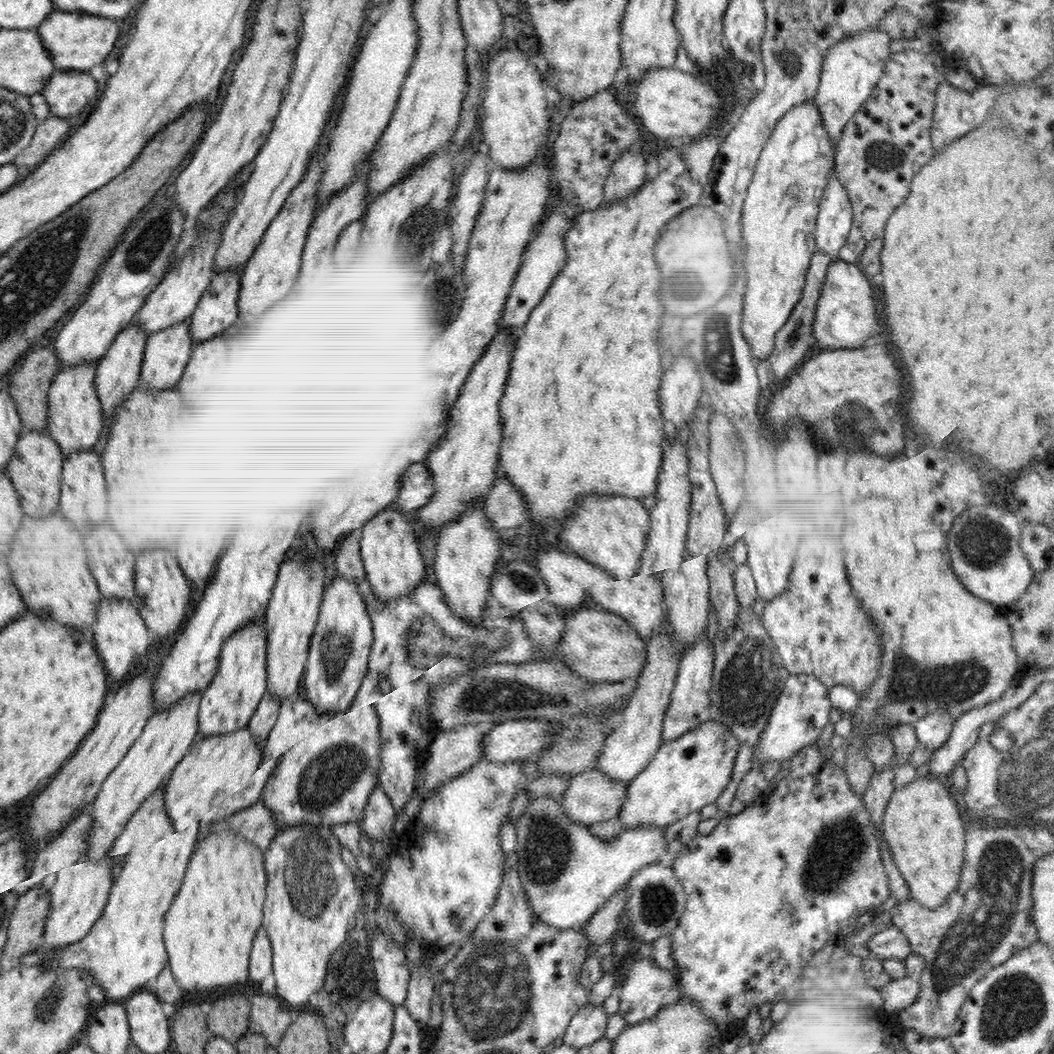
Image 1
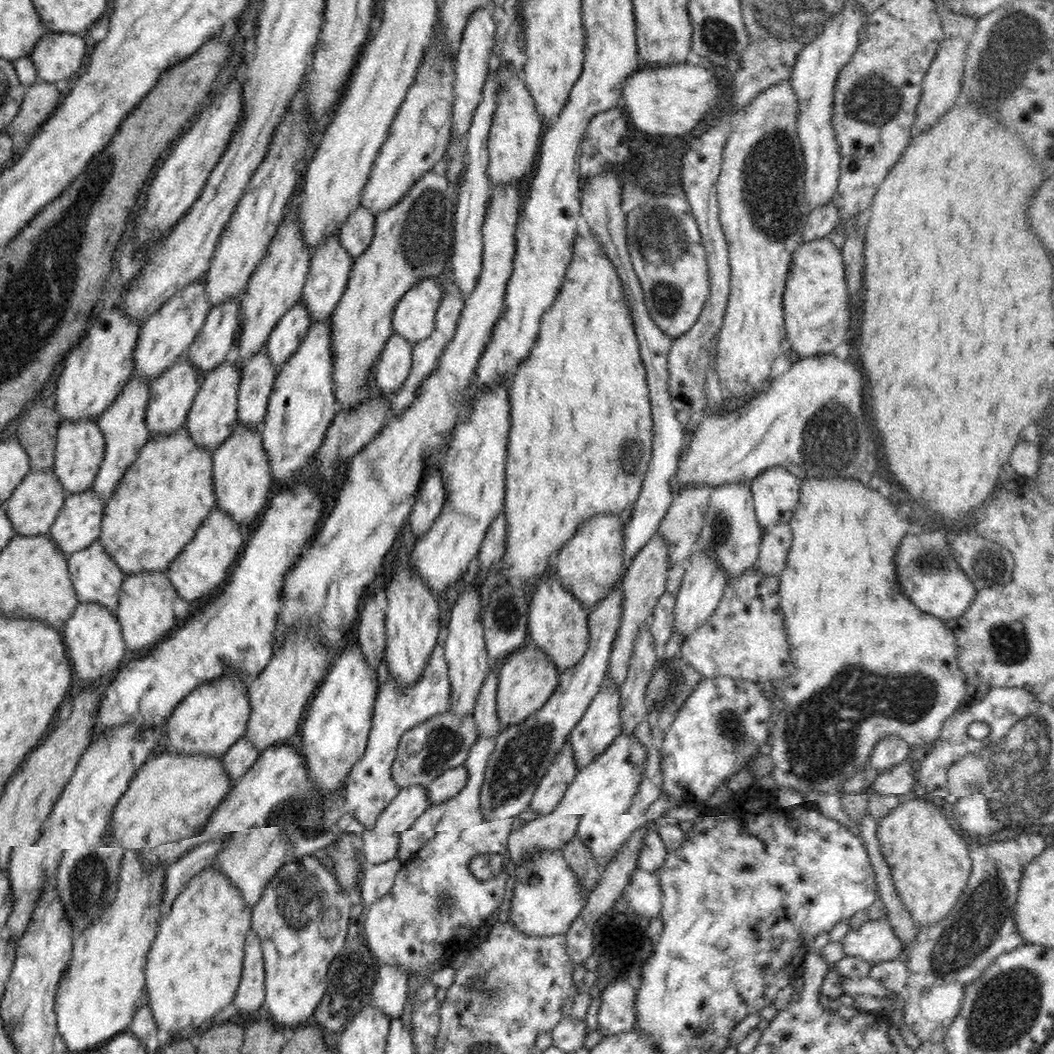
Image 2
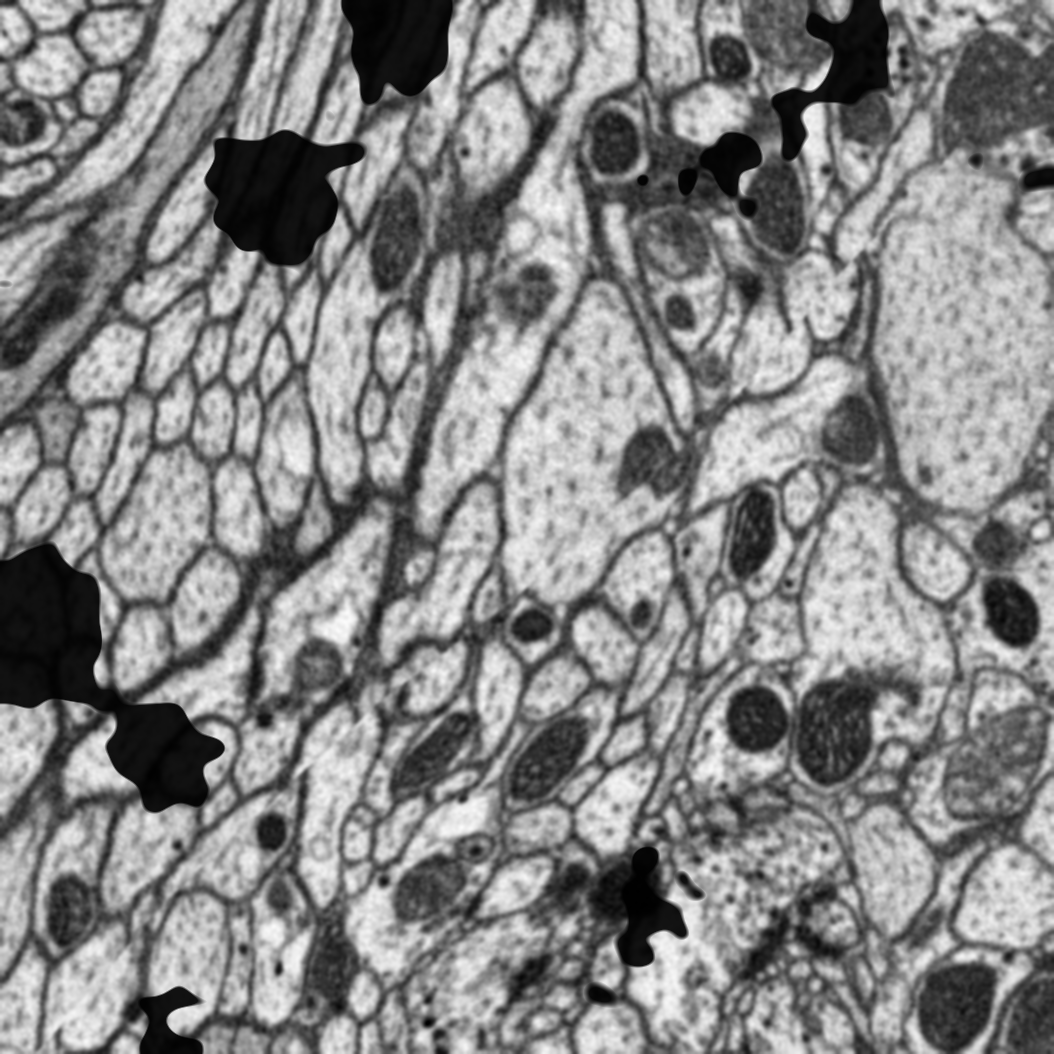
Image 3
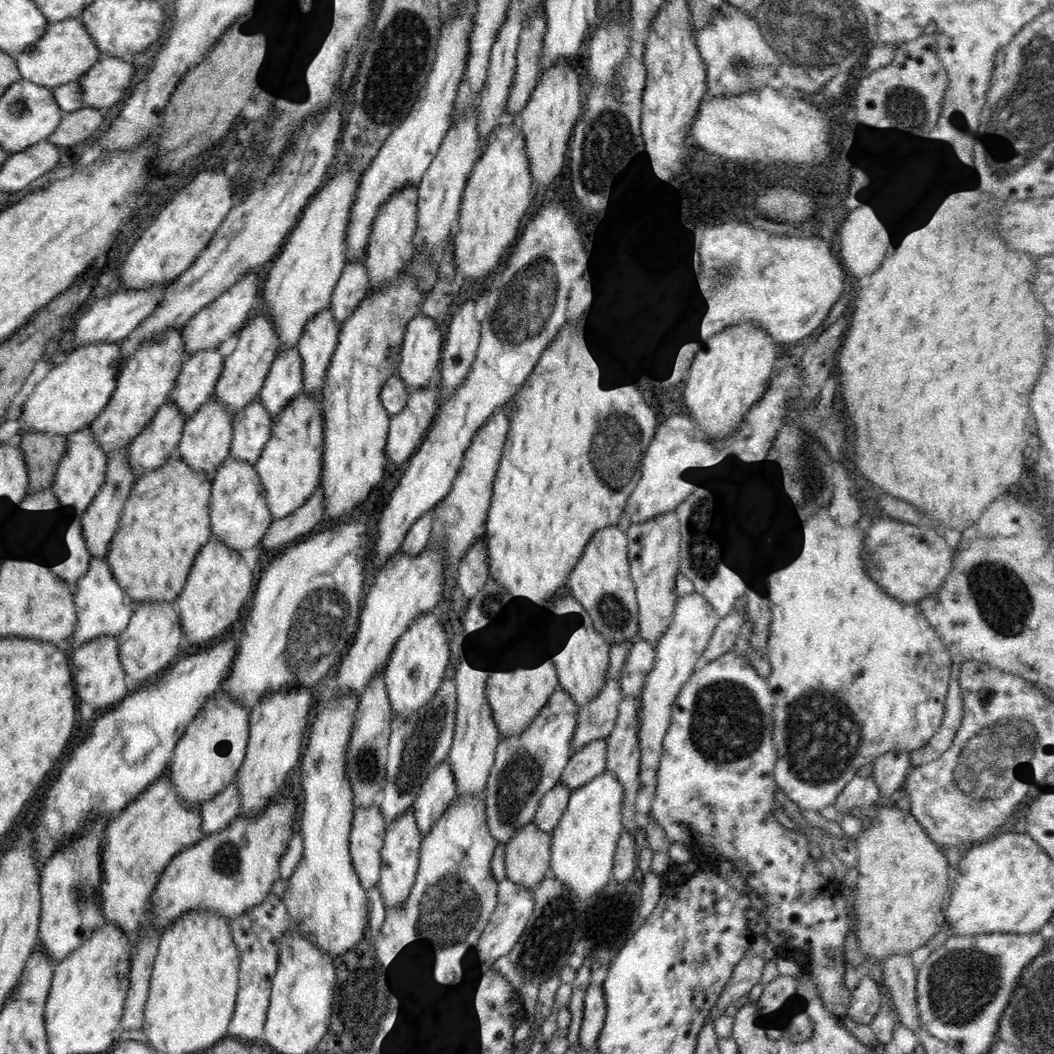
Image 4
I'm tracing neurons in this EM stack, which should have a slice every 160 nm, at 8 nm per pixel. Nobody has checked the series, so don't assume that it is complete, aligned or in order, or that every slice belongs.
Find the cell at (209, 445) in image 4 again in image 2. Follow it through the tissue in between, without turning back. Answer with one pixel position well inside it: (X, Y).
(212, 419)

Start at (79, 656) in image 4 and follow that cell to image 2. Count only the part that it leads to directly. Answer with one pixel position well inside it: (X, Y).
(93, 638)

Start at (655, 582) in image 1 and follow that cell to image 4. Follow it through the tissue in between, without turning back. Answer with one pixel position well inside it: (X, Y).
(581, 655)

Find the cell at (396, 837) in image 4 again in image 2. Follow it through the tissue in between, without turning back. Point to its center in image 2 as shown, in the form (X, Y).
(412, 801)

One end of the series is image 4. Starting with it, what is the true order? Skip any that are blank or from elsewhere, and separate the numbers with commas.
4, 3, 2, 1

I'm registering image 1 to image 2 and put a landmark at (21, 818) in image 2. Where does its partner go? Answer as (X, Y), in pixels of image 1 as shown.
(50, 815)

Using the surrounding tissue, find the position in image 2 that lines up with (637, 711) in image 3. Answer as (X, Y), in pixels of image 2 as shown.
(591, 723)

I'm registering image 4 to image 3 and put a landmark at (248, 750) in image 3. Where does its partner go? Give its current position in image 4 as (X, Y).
(271, 718)

